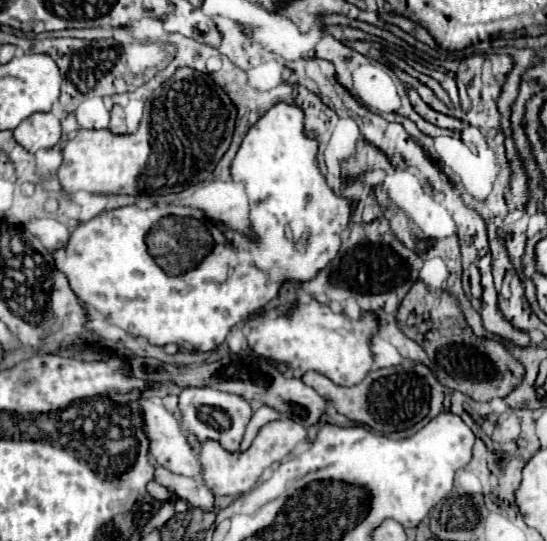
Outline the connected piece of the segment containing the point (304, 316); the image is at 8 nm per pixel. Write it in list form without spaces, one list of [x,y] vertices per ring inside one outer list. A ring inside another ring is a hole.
[[[312,300],[310,304],[298,304],[288,314],[278,310],[262,312],[244,326],[250,346],[256,354],[274,362],[286,362],[296,378],[302,378],[308,370],[314,370],[330,378],[338,386],[354,386],[364,380],[372,368],[372,352],[368,336],[376,332],[376,318],[364,314],[358,322],[350,322],[344,314],[334,314],[330,306]]]

